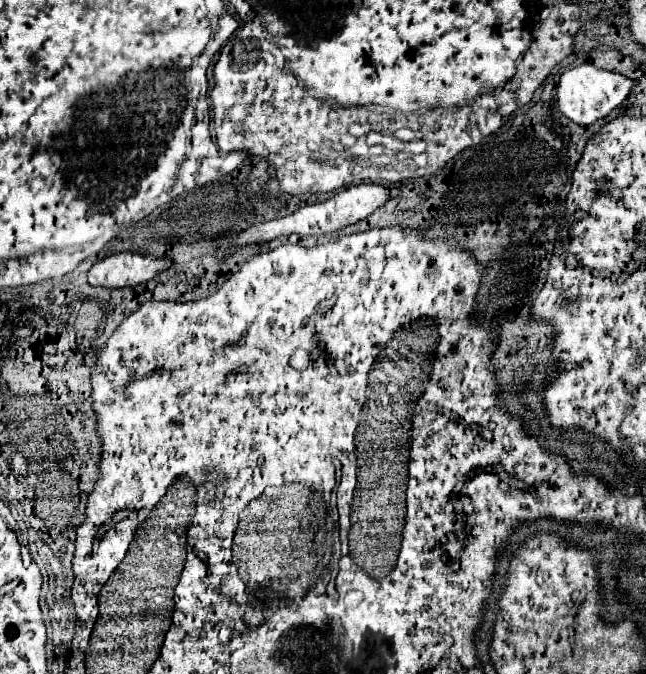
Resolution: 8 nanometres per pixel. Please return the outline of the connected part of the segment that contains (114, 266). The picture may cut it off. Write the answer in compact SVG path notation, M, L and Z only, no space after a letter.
M121 252L93 264L93 268L89 270L89 284L103 288L137 286L151 280L169 266L171 262L167 258L151 258L147 254Z

